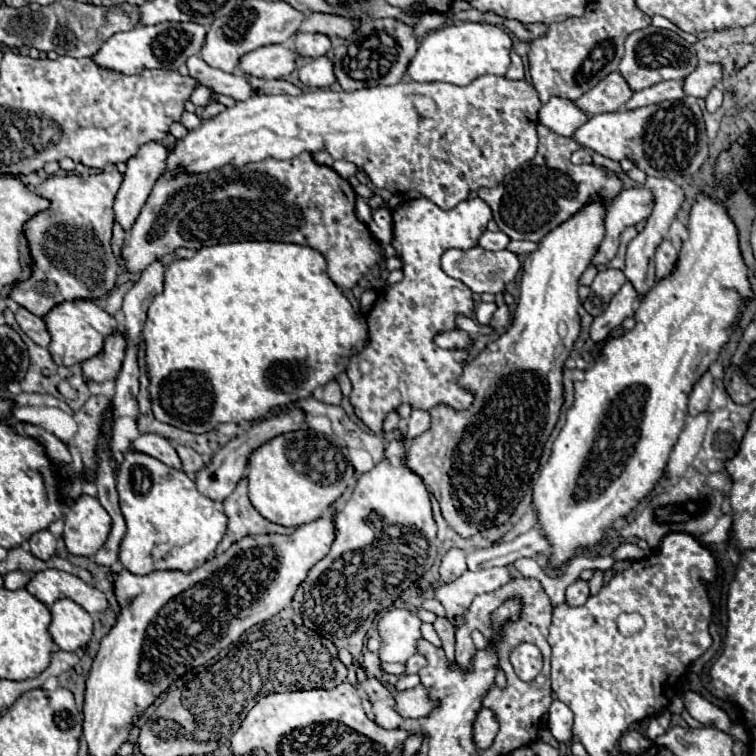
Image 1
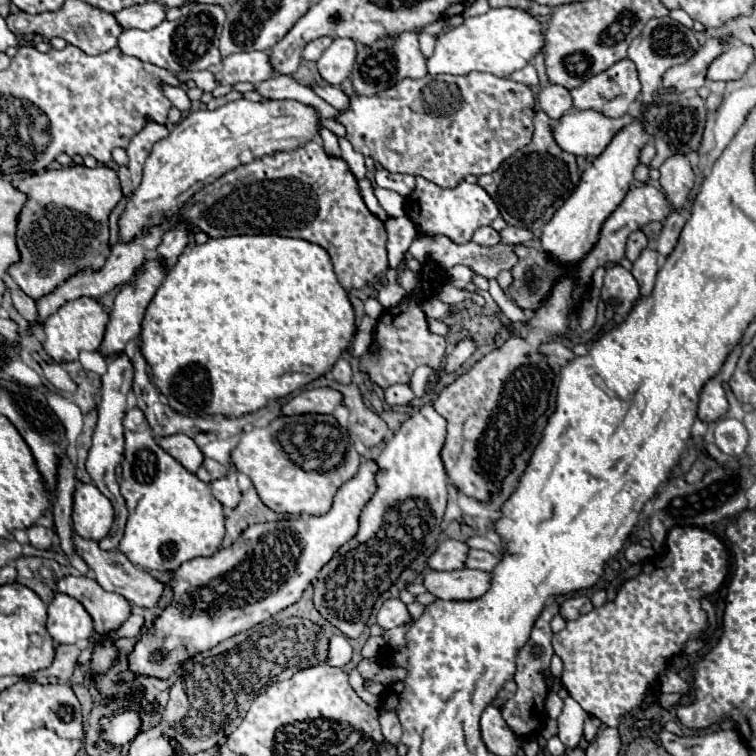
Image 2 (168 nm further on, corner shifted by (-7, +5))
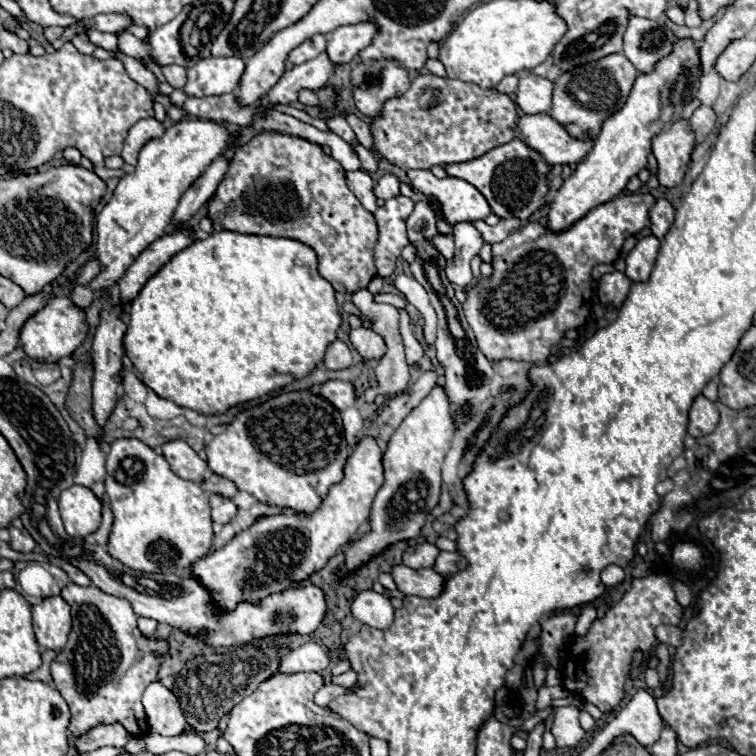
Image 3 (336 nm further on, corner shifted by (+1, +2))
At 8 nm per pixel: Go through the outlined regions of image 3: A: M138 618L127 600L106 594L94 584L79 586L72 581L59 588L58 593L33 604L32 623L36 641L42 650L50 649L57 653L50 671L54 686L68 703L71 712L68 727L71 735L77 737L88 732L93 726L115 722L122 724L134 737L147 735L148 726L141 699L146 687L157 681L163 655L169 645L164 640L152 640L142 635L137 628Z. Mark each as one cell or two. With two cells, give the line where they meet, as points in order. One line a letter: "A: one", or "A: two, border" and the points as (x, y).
A: two, border (57, 594), (69, 606), (71, 617), (71, 627), (67, 639), (63, 649), (57, 653)

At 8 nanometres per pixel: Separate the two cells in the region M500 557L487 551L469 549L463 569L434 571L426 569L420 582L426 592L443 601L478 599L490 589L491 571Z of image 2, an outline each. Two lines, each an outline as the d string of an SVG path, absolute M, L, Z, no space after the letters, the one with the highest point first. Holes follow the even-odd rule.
M469 549L465 561L466 568L491 572L493 571L496 564L498 564L500 557L492 555L487 551L482 551L479 549Z
M470 568L452 571L426 569L420 582L426 592L443 601L469 601L478 599L490 589L491 572Z

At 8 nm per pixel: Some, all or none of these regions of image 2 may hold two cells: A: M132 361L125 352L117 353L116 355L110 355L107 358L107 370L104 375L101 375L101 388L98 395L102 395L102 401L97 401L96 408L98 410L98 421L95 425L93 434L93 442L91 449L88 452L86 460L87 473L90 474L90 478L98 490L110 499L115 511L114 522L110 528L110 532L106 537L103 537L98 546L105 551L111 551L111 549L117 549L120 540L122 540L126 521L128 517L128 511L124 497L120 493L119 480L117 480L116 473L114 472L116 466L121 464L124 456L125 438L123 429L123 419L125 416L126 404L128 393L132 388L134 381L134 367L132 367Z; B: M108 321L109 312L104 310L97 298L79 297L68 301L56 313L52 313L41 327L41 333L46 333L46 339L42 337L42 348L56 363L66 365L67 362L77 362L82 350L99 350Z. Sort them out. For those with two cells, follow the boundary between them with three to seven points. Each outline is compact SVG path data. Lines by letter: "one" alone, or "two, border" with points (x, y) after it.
A: one
B: one

